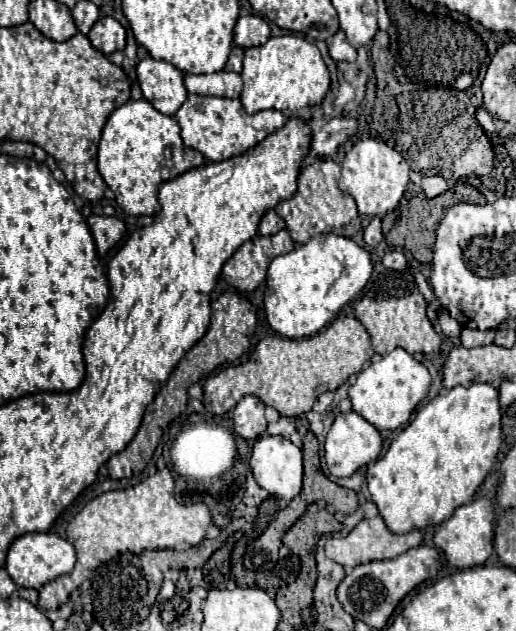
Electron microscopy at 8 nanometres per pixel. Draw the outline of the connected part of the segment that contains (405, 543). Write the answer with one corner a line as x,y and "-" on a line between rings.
376,516
376,518
370,518
370,520
358,522
358,526
344,538
330,538
324,548
326,548
328,558
332,558
334,562
340,562
344,568
354,568
358,564
372,562
372,560
396,558
396,556
404,554
404,550
420,546
422,540
424,540
424,534
420,530
412,530
412,532
406,532
406,534
394,534
394,532
388,530
384,520
380,516

